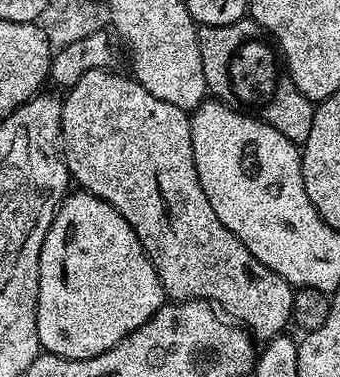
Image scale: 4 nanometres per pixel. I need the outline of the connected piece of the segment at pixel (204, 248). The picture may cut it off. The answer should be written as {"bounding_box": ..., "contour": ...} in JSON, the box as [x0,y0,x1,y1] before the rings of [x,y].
{"bounding_box":[59,69,294,339],"contour":[[[109,69],[87,71],[87,75],[80,77],[64,94],[59,144],[70,178],[76,184],[78,181],[84,192],[111,203],[111,207],[131,223],[170,298],[208,301],[222,314],[251,331],[257,339],[284,334],[285,324],[288,326],[293,320],[294,286],[259,263],[259,259],[255,259],[255,255],[251,255],[251,251],[247,251],[247,247],[243,247],[243,243],[239,243],[239,239],[219,223],[219,215],[211,211],[211,203],[207,203],[207,195],[203,195],[203,187],[195,171],[190,114],[155,98],[132,76],[124,77],[113,72]]]}

